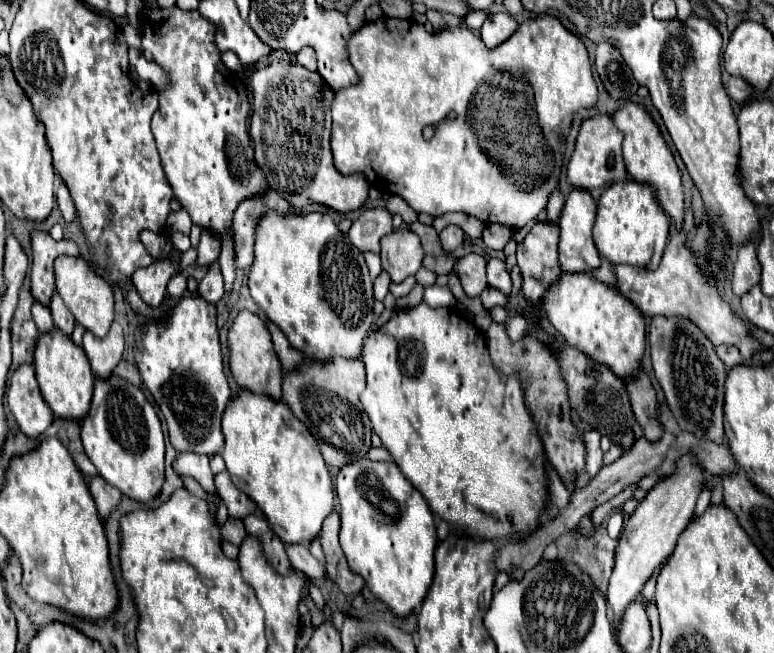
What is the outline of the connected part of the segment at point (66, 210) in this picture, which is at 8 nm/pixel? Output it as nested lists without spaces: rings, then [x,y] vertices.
[[[57,182],[57,188],[55,188],[55,196],[57,196],[57,202],[59,202],[59,208],[61,208],[61,214],[67,222],[73,222],[77,210],[75,210],[75,204],[71,200],[71,194],[67,192],[67,186],[61,182]]]

